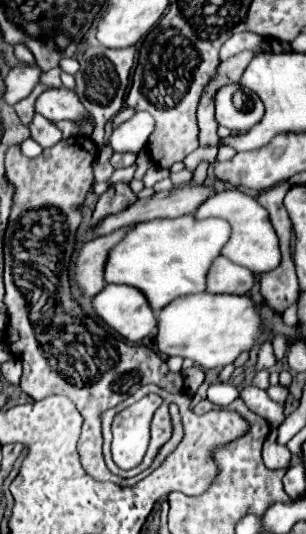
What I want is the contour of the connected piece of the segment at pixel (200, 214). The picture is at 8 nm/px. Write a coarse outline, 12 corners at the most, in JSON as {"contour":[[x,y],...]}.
{"contour":[[240,190],[208,198],[196,218],[224,218],[222,256],[254,274],[280,264],[268,212]]}

